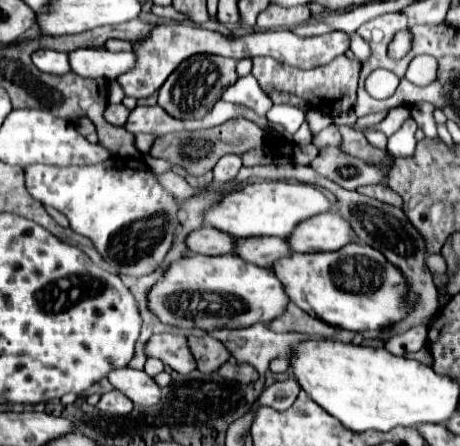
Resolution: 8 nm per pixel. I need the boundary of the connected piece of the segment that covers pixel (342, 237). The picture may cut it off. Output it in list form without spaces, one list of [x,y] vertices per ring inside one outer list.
[[[334,210],[332,214],[318,214],[316,218],[296,226],[296,234],[292,234],[290,240],[294,252],[336,252],[352,242],[352,226]]]

